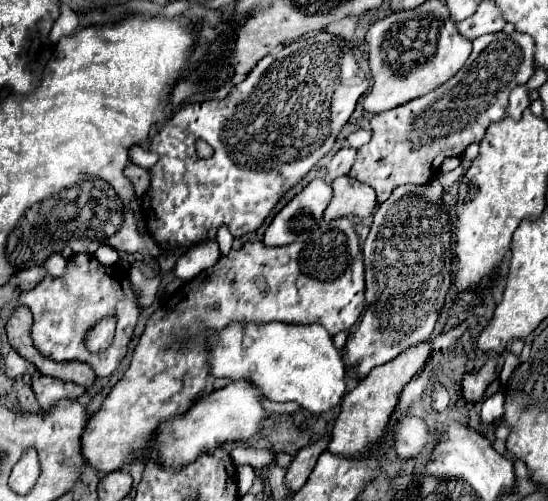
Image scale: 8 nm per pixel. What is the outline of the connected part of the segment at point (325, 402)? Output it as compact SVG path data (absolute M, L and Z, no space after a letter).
M269 322L269 324L231 324L221 334L209 336L211 352L209 364L211 374L215 378L229 378L229 380L245 380L251 378L263 394L273 402L297 402L301 408L323 414L335 408L343 394L345 394L345 362L341 350L335 348L333 338L321 324L285 324L285 322Z

